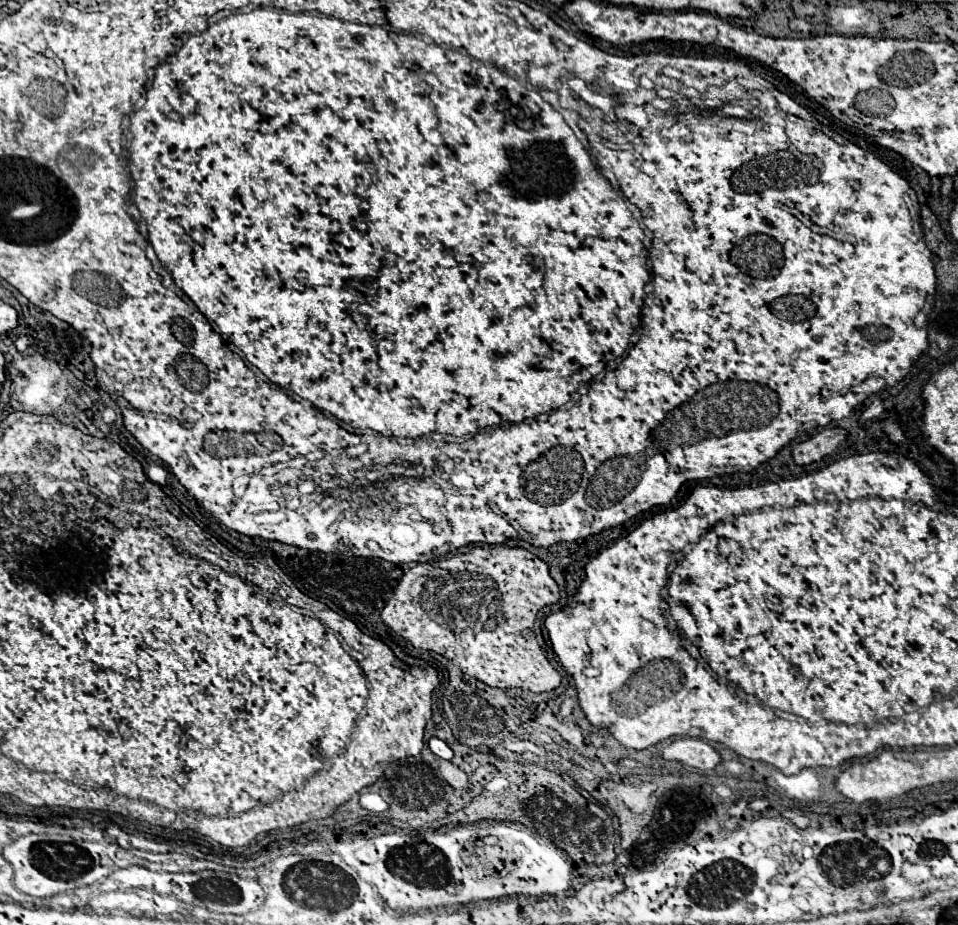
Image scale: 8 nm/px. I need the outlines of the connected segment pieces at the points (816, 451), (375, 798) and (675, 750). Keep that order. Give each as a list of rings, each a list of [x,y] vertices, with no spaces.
[[[840,427],[818,431],[810,439],[806,439],[794,447],[794,451],[792,451],[794,463],[808,465],[808,463],[820,461],[822,457],[834,453],[838,449],[838,445],[846,439],[846,435],[848,435],[846,429],[840,429]]]
[[[364,793],[360,795],[360,805],[372,813],[382,813],[388,809],[388,803],[378,793]]]
[[[692,737],[672,741],[670,745],[666,745],[662,749],[662,757],[680,761],[680,763],[696,767],[700,771],[714,769],[720,763],[720,755],[710,743],[706,743],[702,739],[692,739]]]

